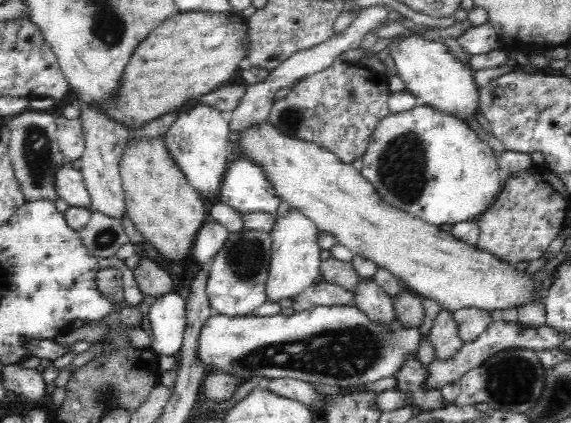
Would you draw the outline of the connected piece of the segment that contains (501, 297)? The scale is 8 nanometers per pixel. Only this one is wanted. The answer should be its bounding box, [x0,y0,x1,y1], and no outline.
[238,121,550,313]

